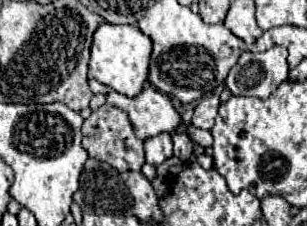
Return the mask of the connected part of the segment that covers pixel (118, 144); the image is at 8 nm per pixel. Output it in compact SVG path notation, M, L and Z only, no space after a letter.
M104 104L104 106L98 108L96 112L92 112L90 118L84 120L82 134L84 134L82 146L86 148L86 152L88 152L92 158L98 158L98 160L108 162L108 164L110 164L112 168L116 168L118 172L140 170L140 168L142 168L142 164L144 164L144 146L142 146L142 140L136 138L132 124L130 124L128 116L126 116L122 110Z

